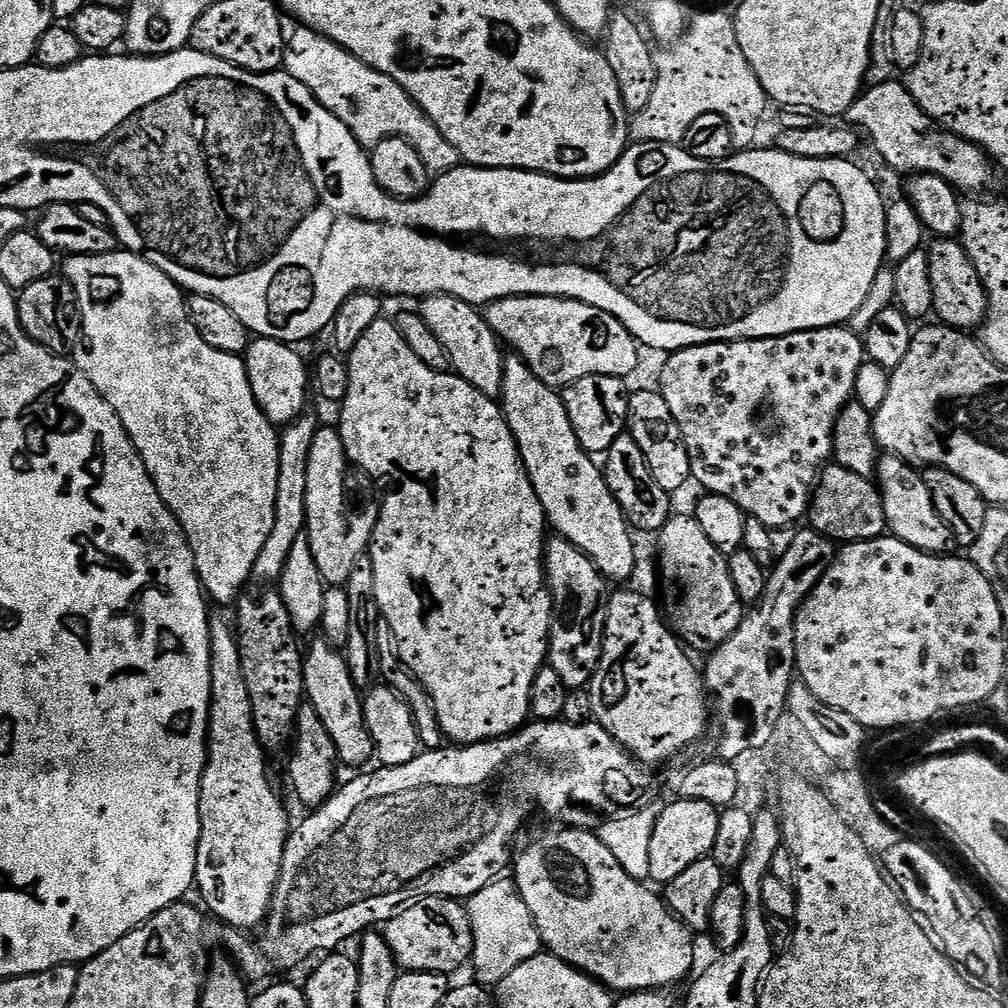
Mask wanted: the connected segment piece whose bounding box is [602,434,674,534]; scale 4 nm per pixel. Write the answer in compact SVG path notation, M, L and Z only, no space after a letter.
M631 434L618 437L614 446L610 446L606 453L606 460L608 465L605 463L602 468L604 478L608 481L618 506L624 511L629 525L636 530L641 528L644 532L659 533L669 516L673 515L673 497L666 490L662 490L658 482L654 482L654 474L650 474L650 466L646 466L646 458L642 450L638 450L638 442L634 442Z

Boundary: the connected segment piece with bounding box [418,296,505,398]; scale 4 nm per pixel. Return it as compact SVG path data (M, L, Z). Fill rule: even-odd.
M429 296L421 304L424 305L419 305L420 316L426 322L426 326L430 326L430 330L434 330L434 335L438 338L438 342L442 342L450 361L451 371L455 372L466 382L470 382L470 386L474 386L482 394L493 398L499 397L502 390L505 353L503 351L500 352L500 348L502 349L501 341L496 333L493 332L491 326L488 325L487 320L484 319L481 309L477 305L467 304L453 296Z

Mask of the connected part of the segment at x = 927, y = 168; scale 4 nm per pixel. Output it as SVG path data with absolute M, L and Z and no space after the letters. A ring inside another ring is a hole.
M889 78L873 85L873 88L865 87L860 97L848 107L846 120L861 133L868 132L877 154L894 171L934 174L961 193L972 192L968 194L980 194L976 192L986 191L995 182L997 169L988 153L969 140L941 128L931 116L927 116L910 94L907 83L900 81L899 84L896 78Z

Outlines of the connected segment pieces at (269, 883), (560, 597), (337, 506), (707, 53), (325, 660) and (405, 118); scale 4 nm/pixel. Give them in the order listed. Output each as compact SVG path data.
M213 619L208 625L210 630L210 690L212 691L212 701L208 711L208 761L202 774L202 786L200 787L200 841L198 842L198 858L196 859L196 882L195 887L200 888L200 896L204 899L203 907L209 913L213 912L224 924L229 924L232 930L252 930L259 929L264 921L268 919L268 909L272 906L272 895L276 893L276 883L280 877L280 867L282 866L282 854L284 844L288 840L290 823L288 824L288 812L284 809L284 804L280 801L278 793L272 789L272 780L268 777L268 764L266 753L260 744L258 734L254 730L254 714L250 706L250 690L246 690L246 678L242 678L242 658L240 657L240 642L233 625L224 620Z
M552 538L547 541L544 550L544 570L546 573L546 587L550 595L552 595L552 606L554 615L552 617L552 632L548 636L548 659L547 663L554 670L558 670L558 675L562 677L562 682L570 690L584 690L592 683L592 676L598 670L598 662L604 653L604 627L606 626L606 618L608 617L608 597L610 595L609 581L604 579L603 574L594 566L594 562L590 562L590 558L586 558L586 554L582 554L582 550L578 550L578 546L574 546L568 540Z
M317 427L314 443L310 445L310 466L306 466L306 518L308 526L306 535L310 542L310 550L314 550L314 562L318 562L318 574L322 574L325 585L347 585L350 574L358 558L362 558L372 543L372 531L376 519L380 517L380 504L367 504L364 500L356 500L352 492L348 492L348 468L350 461L346 454L346 446L342 442L339 431L335 427Z
M722 12L695 15L675 44L656 52L658 82L654 82L654 94L646 110L631 117L631 139L638 144L680 144L691 124L703 114L716 113L726 118L731 128L733 149L751 149L757 143L758 126L768 99L746 61L740 41L728 15Z
M317 638L312 645L307 645L304 657L304 691L307 703L322 718L326 734L336 747L336 758L341 765L349 764L352 770L360 770L369 759L373 759L376 747L370 738L370 730L364 717L364 701L361 689L357 688L354 678L350 678L347 659L341 649L333 648L327 640Z
M300 26L297 29L293 36L291 33L287 37L284 46L283 71L298 78L298 82L302 82L302 86L306 86L338 122L345 124L361 148L371 150L386 138L400 136L418 150L429 173L439 174L461 167L458 150L442 138L434 122L430 122L428 115L413 102L406 90L402 90L402 86L398 86L398 82L394 82L394 78L366 66L366 62L354 58L354 54L333 40L319 36L313 28Z

